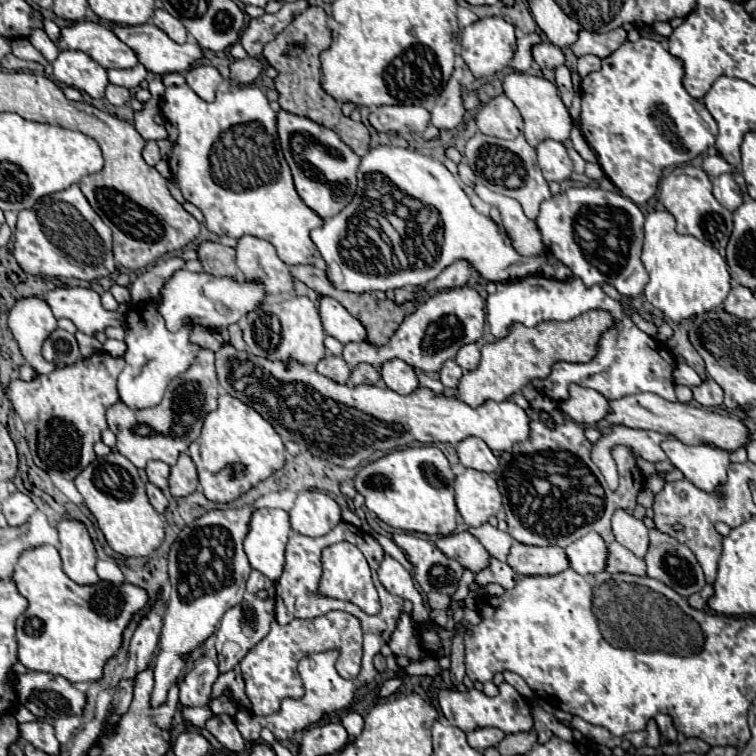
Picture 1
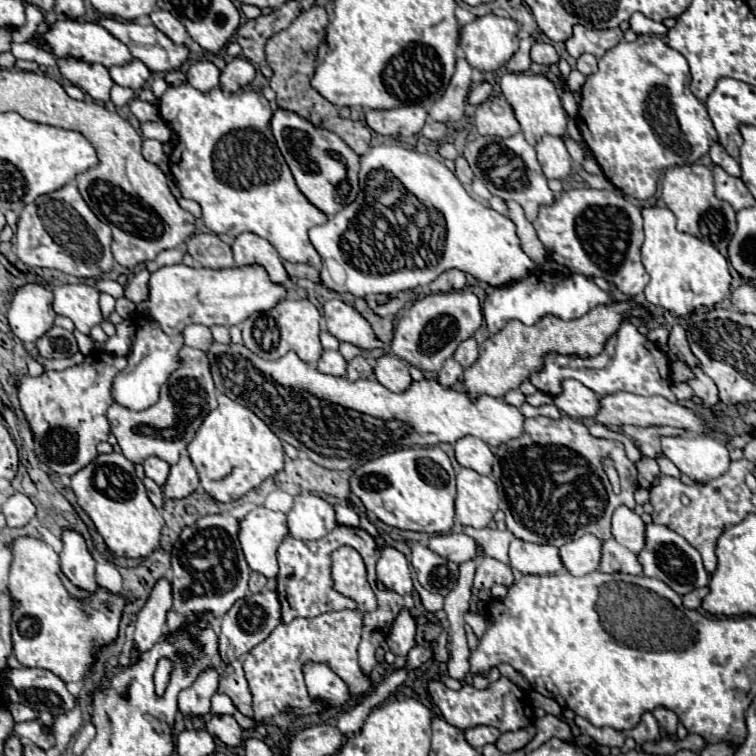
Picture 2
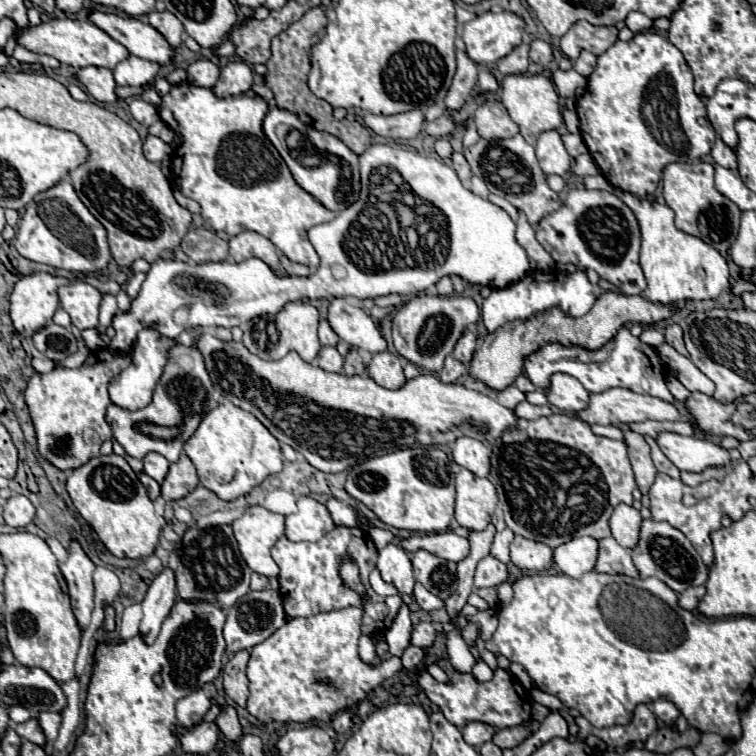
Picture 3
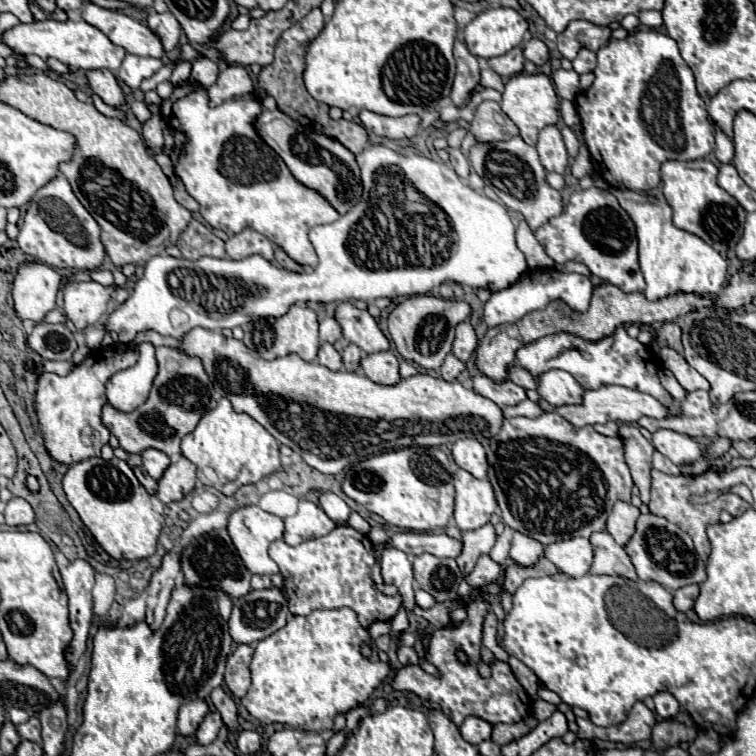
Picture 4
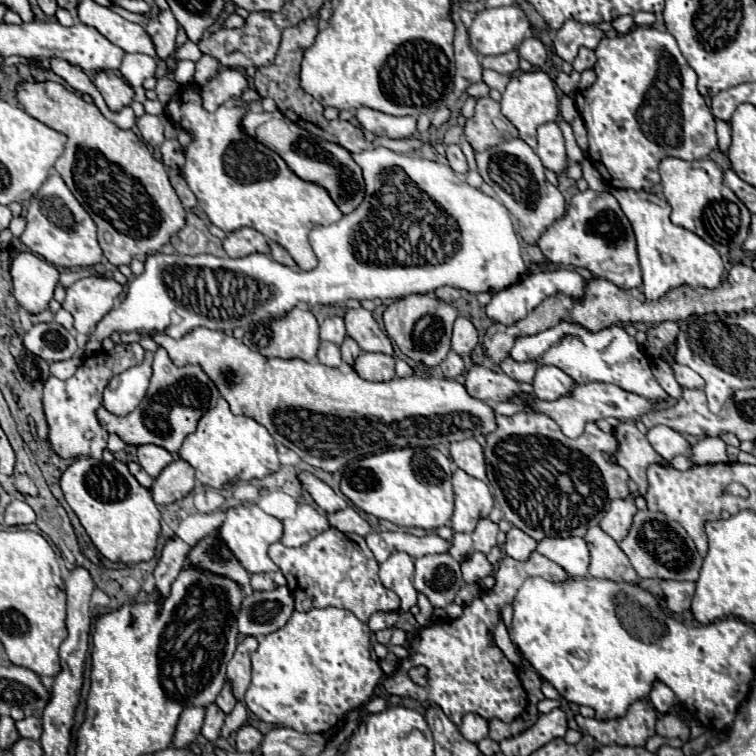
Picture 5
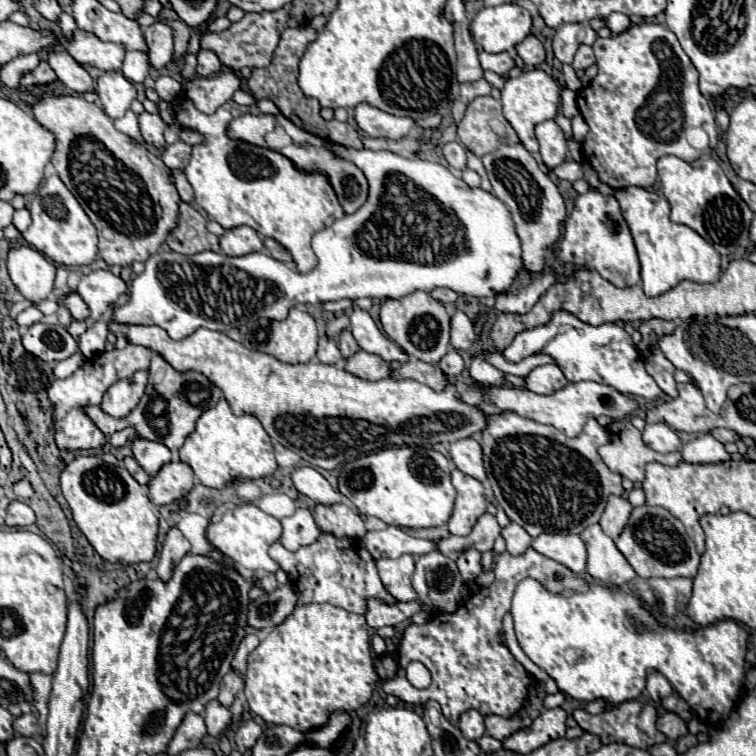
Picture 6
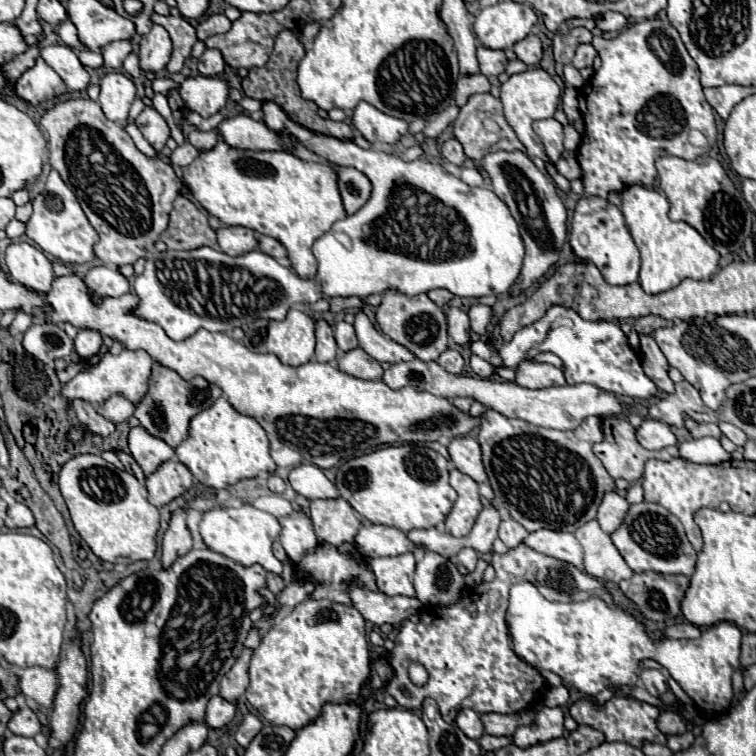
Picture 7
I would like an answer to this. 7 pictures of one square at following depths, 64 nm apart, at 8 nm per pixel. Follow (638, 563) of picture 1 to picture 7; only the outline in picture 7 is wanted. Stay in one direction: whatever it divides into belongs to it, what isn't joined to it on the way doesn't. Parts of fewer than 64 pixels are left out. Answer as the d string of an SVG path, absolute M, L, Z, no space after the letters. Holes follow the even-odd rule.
M596 520L586 522L582 528L574 532L574 536L578 544L582 544L584 570L590 576L598 580L612 580L618 584L620 580L626 580L634 574L622 560L620 552L614 548L610 536L602 532Z

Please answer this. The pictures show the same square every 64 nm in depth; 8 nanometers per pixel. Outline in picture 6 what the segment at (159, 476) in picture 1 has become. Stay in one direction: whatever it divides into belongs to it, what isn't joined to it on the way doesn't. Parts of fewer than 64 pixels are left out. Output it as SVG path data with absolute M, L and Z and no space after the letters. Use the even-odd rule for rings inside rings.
M140 436L132 438L132 452L136 462L146 470L148 476L154 476L166 462L172 460L170 448L152 440L142 440Z

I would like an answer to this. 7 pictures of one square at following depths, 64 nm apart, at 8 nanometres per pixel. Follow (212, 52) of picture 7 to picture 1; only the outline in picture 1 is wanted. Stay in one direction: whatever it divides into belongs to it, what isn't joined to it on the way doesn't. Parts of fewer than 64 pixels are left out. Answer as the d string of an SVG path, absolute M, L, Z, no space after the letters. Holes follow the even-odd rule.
M194 66L186 72L186 82L202 100L210 102L222 84L222 74L214 66Z

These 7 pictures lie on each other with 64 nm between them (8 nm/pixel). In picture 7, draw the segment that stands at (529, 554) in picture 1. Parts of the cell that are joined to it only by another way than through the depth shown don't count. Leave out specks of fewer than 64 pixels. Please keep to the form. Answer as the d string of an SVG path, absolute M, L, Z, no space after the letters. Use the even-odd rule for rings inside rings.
M504 518L500 522L500 528L498 528L498 536L500 540L508 546L508 548L514 548L518 546L524 538L526 538L526 528L522 528L522 524L518 524L514 518Z

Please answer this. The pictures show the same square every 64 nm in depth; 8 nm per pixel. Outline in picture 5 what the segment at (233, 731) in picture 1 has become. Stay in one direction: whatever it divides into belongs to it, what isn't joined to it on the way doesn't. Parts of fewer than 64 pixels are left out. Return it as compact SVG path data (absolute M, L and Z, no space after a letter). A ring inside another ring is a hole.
M228 680L224 682L224 688L220 690L220 694L218 694L218 698L216 698L216 704L218 704L220 710L226 712L226 714L230 714L230 710L234 708L236 698L234 698L234 694L232 694L232 684L230 684Z

